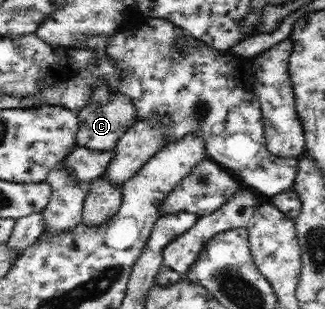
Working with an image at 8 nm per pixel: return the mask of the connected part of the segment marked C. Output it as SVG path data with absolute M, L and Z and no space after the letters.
M112 92L105 105L88 103L79 111L78 121L81 125L76 135L76 146L111 151L137 121L136 110L129 97Z

